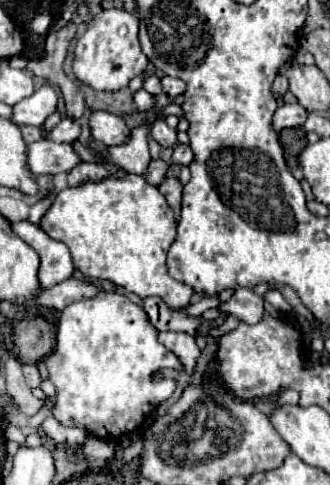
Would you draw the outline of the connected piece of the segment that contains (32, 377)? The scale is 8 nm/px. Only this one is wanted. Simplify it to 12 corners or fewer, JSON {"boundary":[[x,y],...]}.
{"boundary":[[26,364],[24,374],[32,388],[40,386],[42,378],[36,364]]}

